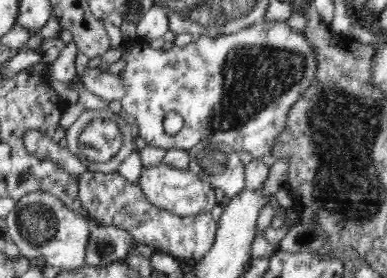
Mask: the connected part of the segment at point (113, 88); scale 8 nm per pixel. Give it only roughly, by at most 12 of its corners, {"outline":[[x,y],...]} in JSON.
{"outline":[[86,68],[82,82],[109,103],[125,95],[121,76]]}

